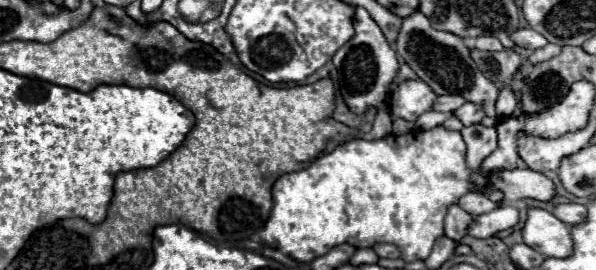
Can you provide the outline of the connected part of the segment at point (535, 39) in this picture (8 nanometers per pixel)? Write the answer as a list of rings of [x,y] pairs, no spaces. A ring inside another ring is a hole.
[[[520,28],[520,30],[516,30],[516,32],[512,34],[512,40],[514,40],[514,44],[516,44],[516,46],[532,48],[532,50],[542,48],[542,46],[546,46],[546,44],[548,44],[548,40],[546,40],[540,32],[530,30],[530,28]]]

